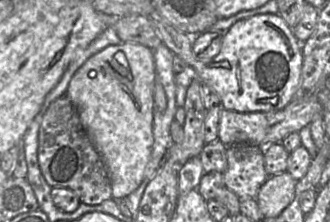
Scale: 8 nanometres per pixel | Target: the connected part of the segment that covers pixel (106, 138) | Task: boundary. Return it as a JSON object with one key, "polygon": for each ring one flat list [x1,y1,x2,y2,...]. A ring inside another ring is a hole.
{"polygon":[[122,42,89,57,74,73,65,92,105,164,113,199,123,199,139,187,150,160,155,78,153,50,138,43]]}

